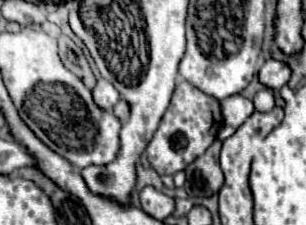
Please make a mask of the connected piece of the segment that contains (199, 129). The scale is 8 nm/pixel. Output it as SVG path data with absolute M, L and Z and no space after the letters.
M180 81L160 121L160 127L156 129L152 141L146 147L146 157L160 175L174 175L186 169L194 159L198 159L198 155L202 155L210 147L210 143L214 143L220 125L222 125L222 113L218 99L202 93L188 81Z

